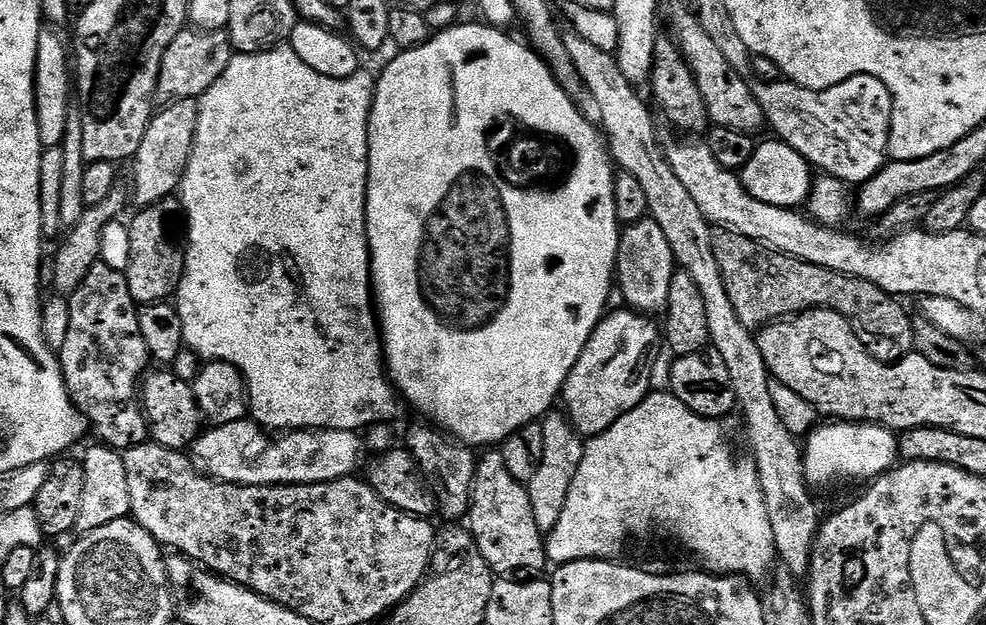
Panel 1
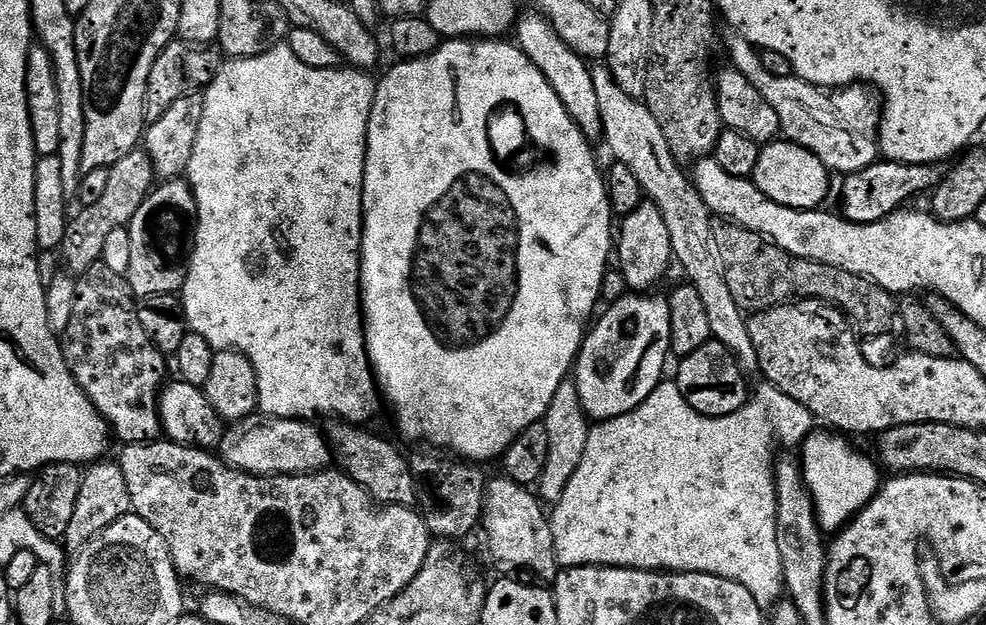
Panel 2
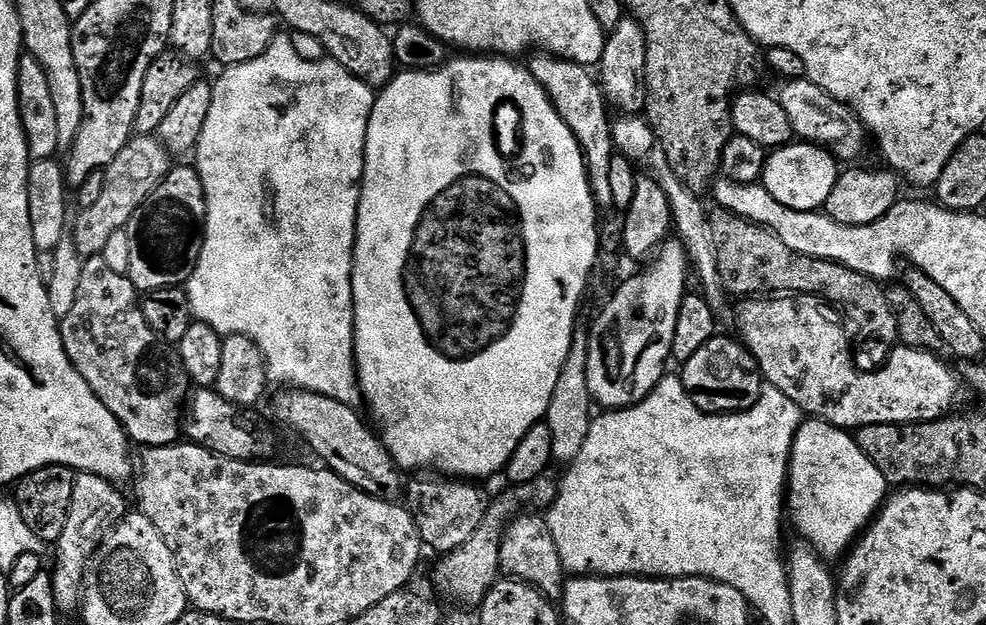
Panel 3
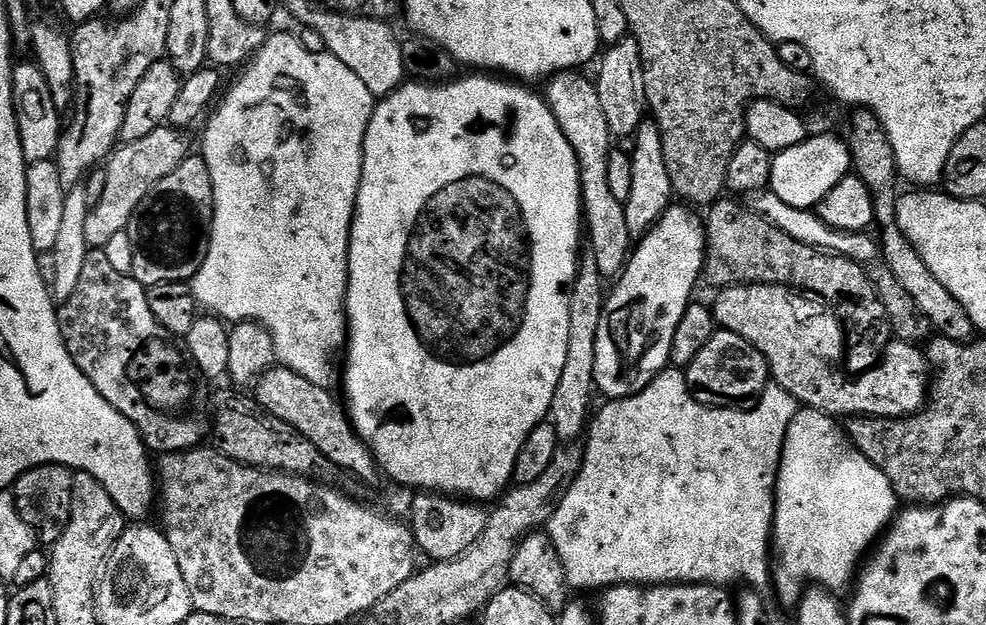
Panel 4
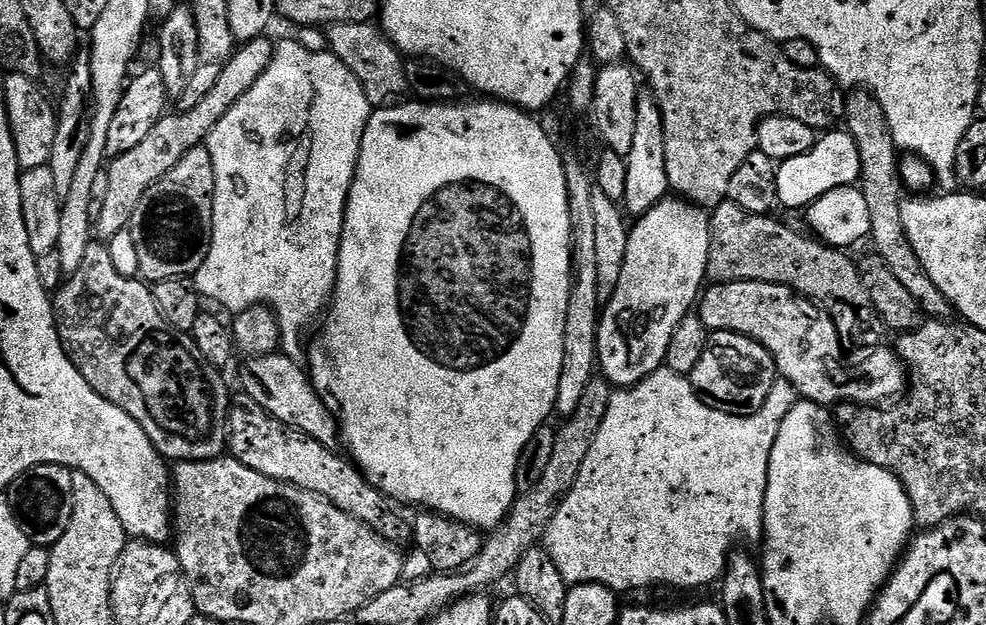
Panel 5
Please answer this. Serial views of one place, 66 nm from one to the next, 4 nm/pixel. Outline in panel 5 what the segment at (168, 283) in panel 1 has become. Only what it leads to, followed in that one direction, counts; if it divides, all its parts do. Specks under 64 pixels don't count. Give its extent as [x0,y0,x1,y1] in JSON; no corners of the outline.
[130,147,214,284]

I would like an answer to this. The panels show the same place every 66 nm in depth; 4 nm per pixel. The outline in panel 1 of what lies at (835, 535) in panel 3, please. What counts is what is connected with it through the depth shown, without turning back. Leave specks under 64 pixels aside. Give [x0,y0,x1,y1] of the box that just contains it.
[804,421,899,487]

